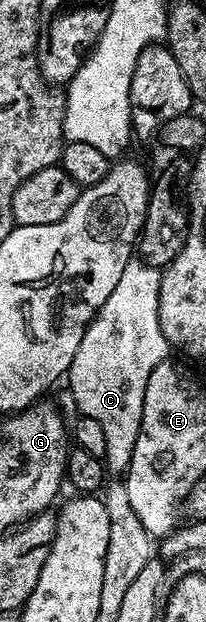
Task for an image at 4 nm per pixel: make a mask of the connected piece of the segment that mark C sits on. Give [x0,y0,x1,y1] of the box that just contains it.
[70,260,172,471]

